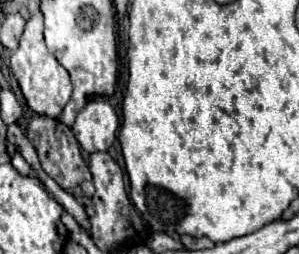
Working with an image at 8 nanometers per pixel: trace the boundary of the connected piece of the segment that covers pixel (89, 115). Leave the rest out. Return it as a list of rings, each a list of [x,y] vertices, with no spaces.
[[[94,99],[78,113],[72,131],[84,151],[96,153],[110,149],[116,141],[118,125],[116,111],[104,99]]]

